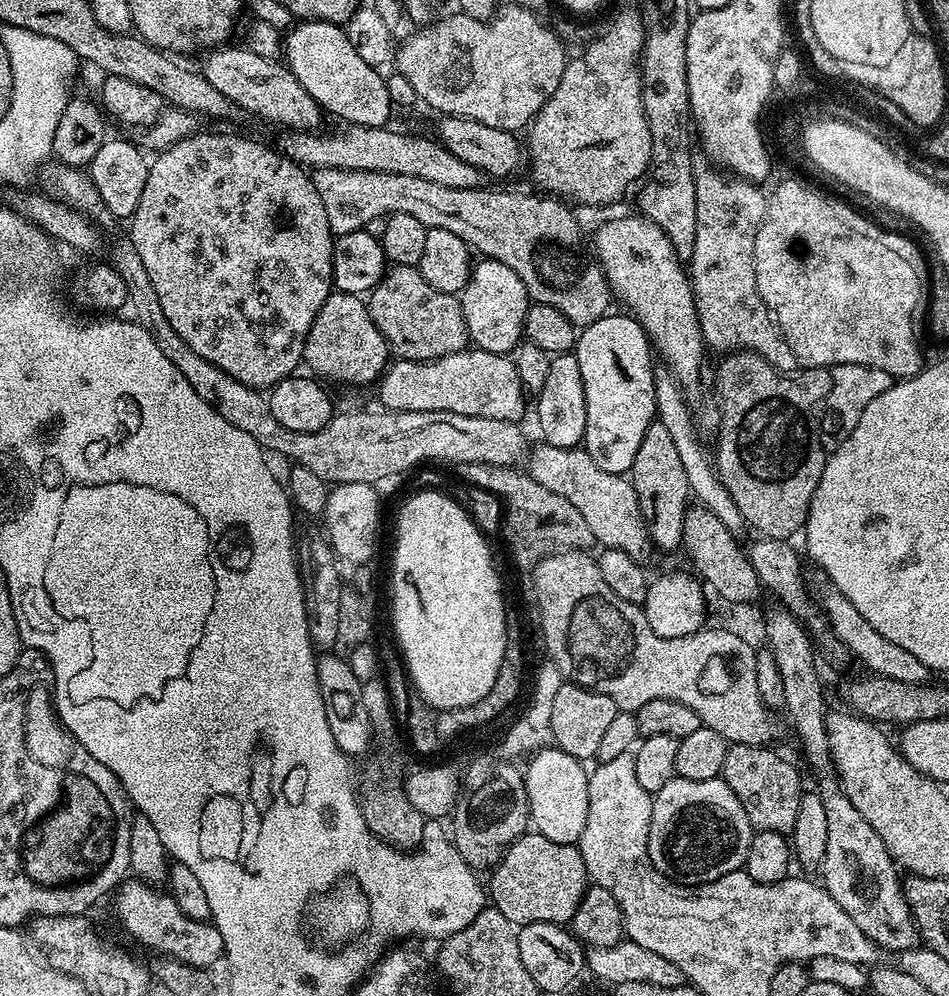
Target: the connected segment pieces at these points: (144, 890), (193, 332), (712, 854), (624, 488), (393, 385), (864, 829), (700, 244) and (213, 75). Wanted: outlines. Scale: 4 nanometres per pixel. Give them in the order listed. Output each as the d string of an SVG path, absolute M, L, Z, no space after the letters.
M125 879L111 897L112 908L116 911L121 926L142 947L149 948L152 952L160 952L156 954L161 957L205 970L211 969L211 964L221 963L224 954L222 934L218 934L218 930L211 923L186 918L186 914L182 914L178 902L174 902L171 894L164 890L160 891L142 880Z
M197 130L184 140L178 141L174 146L157 151L155 156L156 161L152 160L148 165L148 173L146 174L145 186L142 189L142 196L138 199L137 208L130 217L130 223L132 223L130 239L134 250L138 250L138 258L142 258L142 266L146 268L150 283L154 286L155 293L158 294L159 305L162 306L162 311L166 314L167 321L178 332L178 337L182 338L183 342L186 342L190 350L200 355L206 362L210 362L216 366L218 370L224 371L230 378L234 378L238 382L244 383L245 386L257 390L271 390L275 388L277 384L281 384L283 380L287 380L289 376L293 375L299 369L296 367L301 367L304 359L304 343L310 334L310 326L314 326L314 318L318 314L318 310L322 310L326 298L331 296L334 291L332 282L332 248L334 237L330 230L330 222L326 218L326 210L322 207L322 198L318 198L318 190L314 190L314 186L312 185L311 175L301 165L289 160L283 151L276 149L275 152L274 149L267 148L266 145L259 144L256 140L247 140L244 136L231 136L228 132L216 133Z
M673 778L654 794L648 857L667 880L693 886L709 884L743 869L753 835L754 829L746 818L746 810L742 810L742 802L738 802L723 779L690 782Z
M541 443L539 447L536 449L533 447L526 460L526 463L528 462L526 471L534 478L534 482L546 486L546 490L554 490L554 494L562 494L562 498L566 498L566 502L570 502L570 506L574 506L574 510L578 510L582 518L586 518L587 525L593 531L594 540L604 548L621 548L626 554L644 558L648 548L650 549L648 527L644 525L642 510L638 506L638 494L634 490L631 479L619 472L602 470L602 466L594 463L583 447L559 448L546 443Z
M475 346L463 352L446 354L430 360L393 359L379 377L381 409L390 412L404 411L450 411L453 414L474 415L478 418L523 421L526 391L511 355L499 356Z
M832 764L828 768L822 768L822 772L814 776L814 783L816 783L814 790L817 792L820 800L822 800L822 804L824 804L828 825L826 848L820 865L822 886L834 898L838 906L845 910L846 914L849 914L854 924L868 938L875 941L883 951L888 952L888 950L892 950L894 954L908 951L915 945L918 933L916 924L913 922L909 902L903 891L903 881L895 861L889 854L889 851L886 850L886 846L883 845L882 838L875 833L874 828L866 822L866 818L862 817L862 814L858 813L858 810L854 808L853 803L846 798L841 790L836 768Z
M715 167L696 168L696 225L694 226L694 250L690 257L690 279L692 293L696 303L696 313L704 343L709 349L751 350L774 369L785 374L797 367L798 361L790 342L776 327L775 319L758 294L758 282L754 270L754 242L760 229L762 218L766 214L768 196L759 183L741 180L740 177L725 174Z
M221 46L211 49L203 57L204 68L202 74L214 90L218 90L230 102L235 104L241 113L249 112L252 116L261 116L272 124L282 124L286 130L298 132L311 132L319 129L322 109L310 94L294 78L294 74L288 69L287 63L280 60L262 58L254 54L246 47Z

